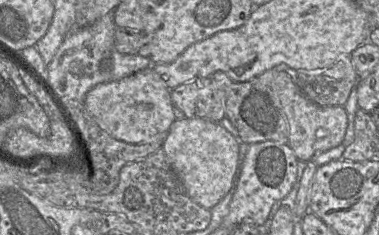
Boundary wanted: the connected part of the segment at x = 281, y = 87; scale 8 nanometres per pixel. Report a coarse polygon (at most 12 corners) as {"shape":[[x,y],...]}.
{"shape":[[286,72],[272,90],[298,160],[340,145],[348,117],[319,106]]}

